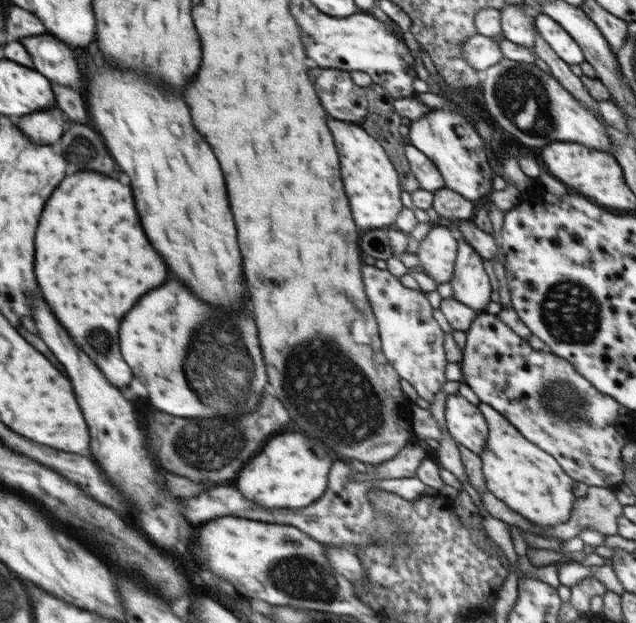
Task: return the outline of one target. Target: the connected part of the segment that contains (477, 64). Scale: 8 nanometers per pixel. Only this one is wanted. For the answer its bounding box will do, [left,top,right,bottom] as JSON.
[460,33,505,73]

